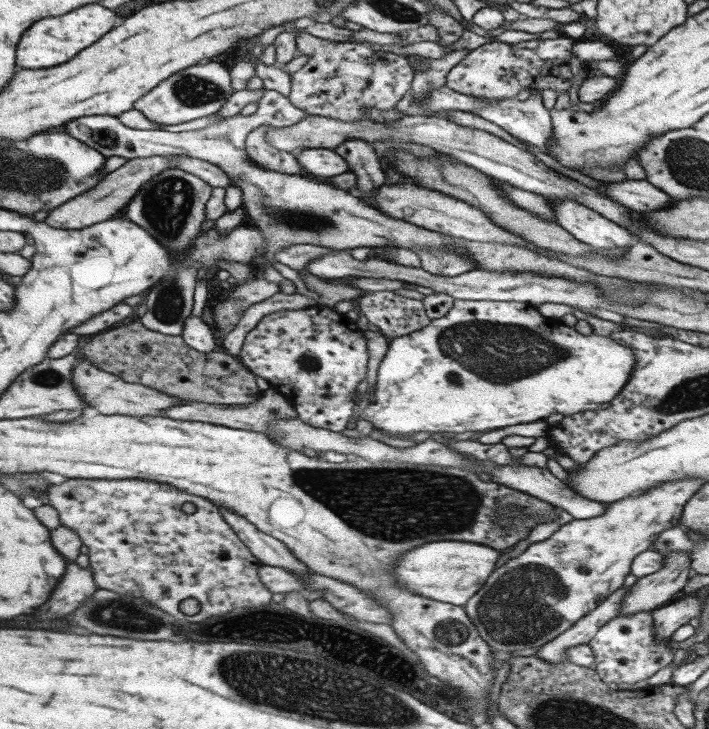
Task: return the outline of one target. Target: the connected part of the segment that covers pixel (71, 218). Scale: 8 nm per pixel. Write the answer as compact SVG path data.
M167 157L128 160L118 170L107 174L102 181L98 181L98 185L52 209L45 218L46 224L58 230L82 230L86 227L98 226L99 222L112 219L120 208L127 206L146 181L168 168L172 168L172 164Z

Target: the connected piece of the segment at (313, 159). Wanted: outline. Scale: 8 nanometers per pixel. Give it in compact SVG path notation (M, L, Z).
M302 149L296 160L304 172L314 176L331 177L348 171L348 162L333 149Z

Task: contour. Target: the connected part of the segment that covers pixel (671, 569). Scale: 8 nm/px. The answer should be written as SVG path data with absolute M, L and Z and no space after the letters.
M686 552L664 554L664 566L654 574L638 579L622 597L618 616L653 612L671 602L690 580L692 562Z

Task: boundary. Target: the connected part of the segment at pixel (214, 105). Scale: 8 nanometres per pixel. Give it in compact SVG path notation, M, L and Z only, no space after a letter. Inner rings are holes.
M209 60L172 74L134 102L134 108L156 124L184 124L215 114L233 93L229 71L220 63Z

